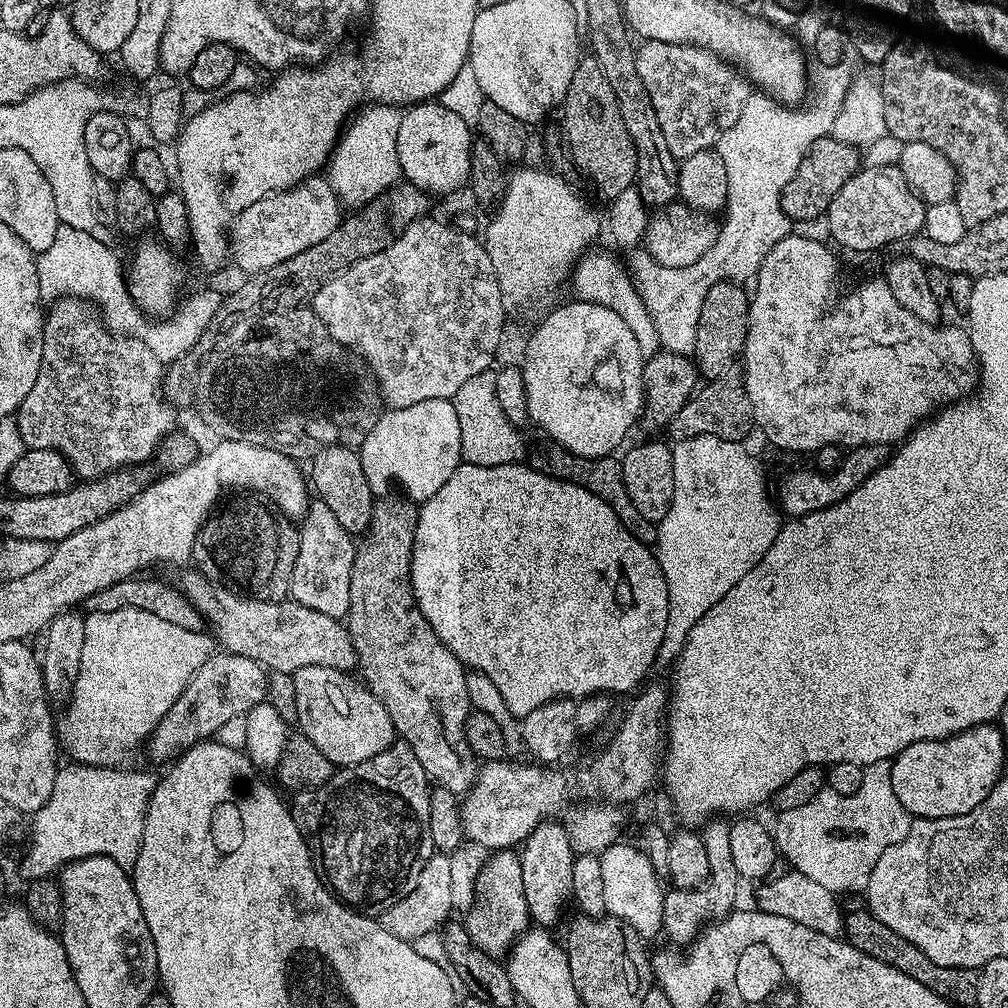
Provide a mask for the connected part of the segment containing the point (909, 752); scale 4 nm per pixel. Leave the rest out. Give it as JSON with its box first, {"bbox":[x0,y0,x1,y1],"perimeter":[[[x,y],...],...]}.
{"bbox":[891,723,1005,820],"perimeter":[[[995,723],[979,724],[949,740],[927,740],[906,746],[891,761],[892,785],[913,818],[933,820],[970,814],[986,799],[1004,768],[1005,733]]]}

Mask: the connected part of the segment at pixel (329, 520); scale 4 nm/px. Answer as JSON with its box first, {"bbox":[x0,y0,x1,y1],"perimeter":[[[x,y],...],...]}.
{"bbox":[291,498,357,621],"perimeter":[[[319,498],[309,503],[298,527],[300,541],[298,558],[292,571],[291,599],[302,606],[310,606],[310,610],[318,610],[318,614],[326,614],[330,618],[343,621],[350,610],[350,572],[354,566],[357,541],[338,522],[337,515],[326,502]]]}

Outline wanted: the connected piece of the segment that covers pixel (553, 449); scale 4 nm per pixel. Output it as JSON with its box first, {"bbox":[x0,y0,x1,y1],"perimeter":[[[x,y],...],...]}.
{"bbox":[526,438,657,546],"perimeter":[[[544,438],[541,441],[541,444],[536,444],[533,448],[531,445],[530,451],[527,453],[526,460],[531,468],[550,478],[558,478],[562,482],[582,486],[586,490],[590,490],[590,494],[598,494],[598,498],[602,498],[602,502],[606,502],[612,507],[614,514],[618,514],[618,518],[624,523],[626,530],[630,530],[630,534],[634,534],[634,538],[638,538],[638,542],[649,546],[655,545],[657,521],[644,517],[638,511],[638,506],[634,506],[634,498],[630,498],[630,490],[626,490],[622,463],[615,455],[579,456],[566,450],[566,446],[562,446],[557,440]]]}

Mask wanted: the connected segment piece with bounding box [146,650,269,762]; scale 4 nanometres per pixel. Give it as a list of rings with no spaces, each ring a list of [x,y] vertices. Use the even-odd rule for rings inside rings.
[[[217,651],[198,666],[190,682],[178,694],[174,706],[166,710],[152,735],[146,741],[146,752],[152,760],[175,761],[187,748],[213,739],[220,727],[234,715],[242,715],[265,701],[269,673],[258,662],[233,652]]]

